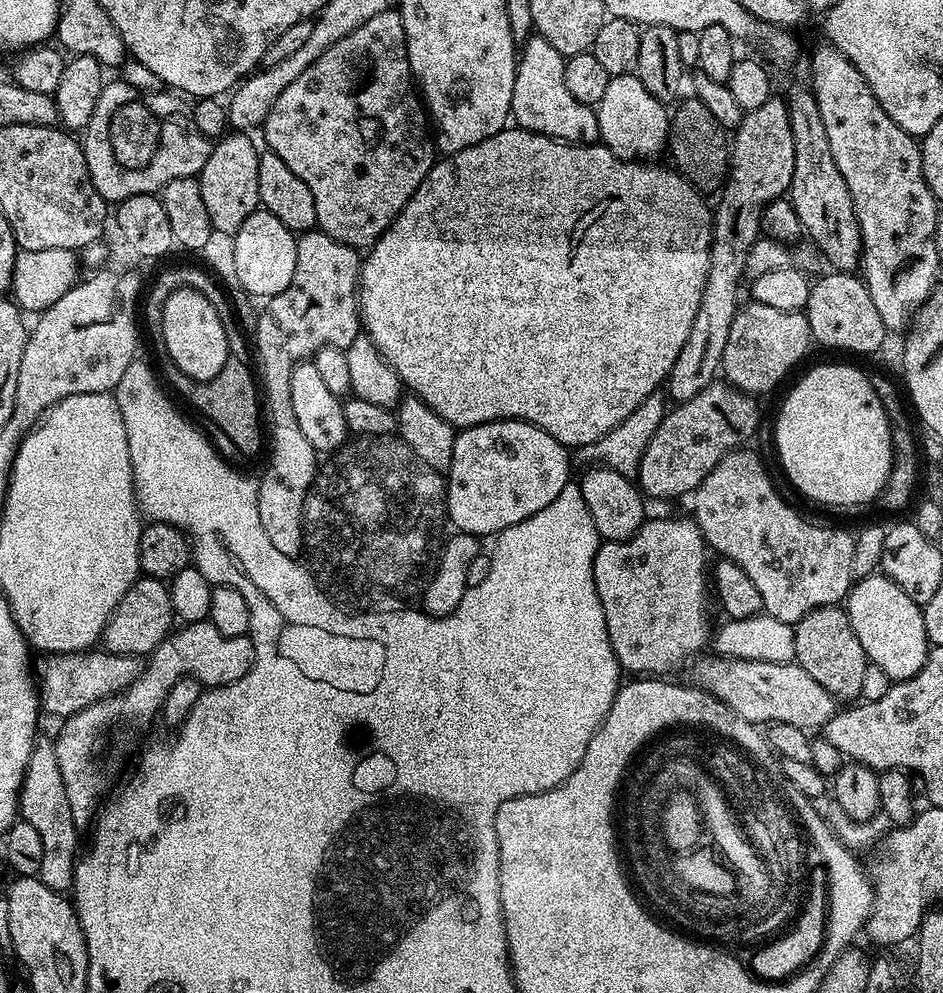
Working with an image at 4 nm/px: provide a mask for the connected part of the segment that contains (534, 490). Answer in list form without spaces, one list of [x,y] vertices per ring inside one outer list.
[[[495,420],[459,429],[454,442],[454,458],[446,473],[446,516],[449,521],[452,519],[451,527],[477,538],[492,538],[497,532],[538,514],[538,510],[550,506],[569,484],[568,456],[569,449],[546,434],[546,430],[524,420]]]

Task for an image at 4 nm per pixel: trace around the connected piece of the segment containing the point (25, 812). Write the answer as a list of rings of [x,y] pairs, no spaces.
[[[37,739],[32,746],[32,753],[22,778],[20,787],[19,819],[30,822],[34,830],[42,837],[42,870],[39,879],[50,890],[61,894],[67,893],[72,886],[76,873],[76,835],[78,829],[74,814],[70,810],[70,798],[66,798],[66,786],[62,782],[62,770],[58,770],[56,745],[51,739]]]

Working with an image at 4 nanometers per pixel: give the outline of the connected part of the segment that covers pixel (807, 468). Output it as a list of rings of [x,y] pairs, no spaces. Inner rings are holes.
[[[820,364],[812,368],[792,389],[776,416],[776,452],[780,455],[780,464],[788,475],[788,480],[808,500],[817,500],[820,504],[833,504],[836,508],[852,508],[855,504],[868,504],[879,497],[888,481],[888,475],[892,469],[892,427],[888,425],[888,415],[874,390],[869,373],[862,369],[855,368],[852,364]]]

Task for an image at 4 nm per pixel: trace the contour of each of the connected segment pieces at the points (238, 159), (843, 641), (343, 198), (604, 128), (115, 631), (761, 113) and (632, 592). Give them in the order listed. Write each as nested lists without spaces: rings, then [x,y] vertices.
[[[228,134],[217,139],[198,177],[202,186],[202,198],[206,201],[206,214],[210,214],[210,222],[217,233],[235,234],[242,222],[246,222],[246,218],[250,218],[250,214],[261,207],[258,194],[260,152],[248,136],[251,135]]]
[[[829,606],[827,608],[815,608],[810,610],[810,614],[806,614],[798,621],[791,629],[794,634],[794,650],[796,651],[795,663],[802,666],[802,670],[806,670],[806,674],[810,674],[810,678],[814,678],[814,682],[818,682],[818,686],[822,686],[822,690],[826,690],[831,696],[835,696],[837,701],[844,702],[844,700],[855,701],[860,696],[862,690],[862,678],[866,675],[866,666],[868,665],[868,656],[862,650],[862,642],[858,642],[858,634],[854,634],[854,626],[850,626],[850,618],[847,611],[840,606]]]
[[[391,10],[374,14],[365,25],[358,26],[352,33],[346,34],[340,41],[330,46],[312,66],[300,74],[296,81],[291,82],[282,94],[279,94],[263,122],[262,131],[264,131],[264,140],[268,143],[265,144],[267,151],[278,154],[278,158],[282,158],[282,162],[286,162],[286,166],[290,166],[290,170],[294,170],[294,174],[298,174],[298,178],[302,178],[302,182],[310,186],[310,194],[314,194],[316,228],[330,238],[357,250],[364,250],[375,244],[376,238],[396,221],[396,215],[403,210],[404,203],[415,194],[422,178],[426,178],[426,174],[438,159],[438,149],[430,131],[430,120],[426,115],[425,105],[418,95],[412,67],[408,64],[408,43],[399,11]]]
[[[613,75],[606,86],[606,94],[602,94],[599,104],[595,105],[600,140],[624,160],[659,157],[656,155],[663,153],[668,143],[670,112],[664,108],[667,108],[665,101],[654,98],[654,94],[642,86],[639,76]]]
[[[141,575],[126,590],[122,602],[112,611],[108,624],[104,628],[102,644],[107,651],[118,655],[147,657],[158,647],[174,628],[174,613],[168,584],[152,576]]]
[[[770,98],[753,112],[745,112],[731,137],[730,175],[726,187],[719,193],[720,201],[714,204],[708,281],[702,290],[698,314],[694,314],[694,326],[690,326],[690,338],[686,338],[686,346],[678,350],[678,358],[666,381],[667,395],[671,399],[673,396],[673,401],[694,398],[694,394],[717,379],[722,368],[720,359],[726,350],[726,338],[730,338],[730,326],[738,311],[736,287],[740,279],[745,279],[744,267],[749,250],[762,236],[760,219],[764,208],[772,201],[781,199],[792,187],[792,122],[788,118],[787,103],[776,99]]]
[[[669,514],[662,520],[652,520],[645,519],[644,525],[636,531],[633,536],[631,536],[628,540],[609,540],[607,542],[601,543],[599,550],[596,552],[596,557],[594,558],[594,586],[596,587],[596,593],[598,594],[598,598],[602,602],[602,610],[604,611],[604,617],[606,618],[606,630],[608,631],[608,640],[612,644],[612,649],[614,650],[614,654],[616,655],[616,660],[620,663],[621,669],[625,673],[628,672],[636,672],[632,674],[668,674],[668,671],[671,668],[676,668],[679,666],[683,660],[688,660],[691,658],[695,652],[700,652],[704,648],[704,643],[709,643],[710,640],[710,628],[708,632],[708,600],[704,597],[704,584],[706,588],[706,568],[704,572],[704,552],[706,553],[706,545],[704,542],[704,535],[700,533],[700,528],[696,525],[695,519],[687,518],[688,520],[683,520],[682,517]]]

